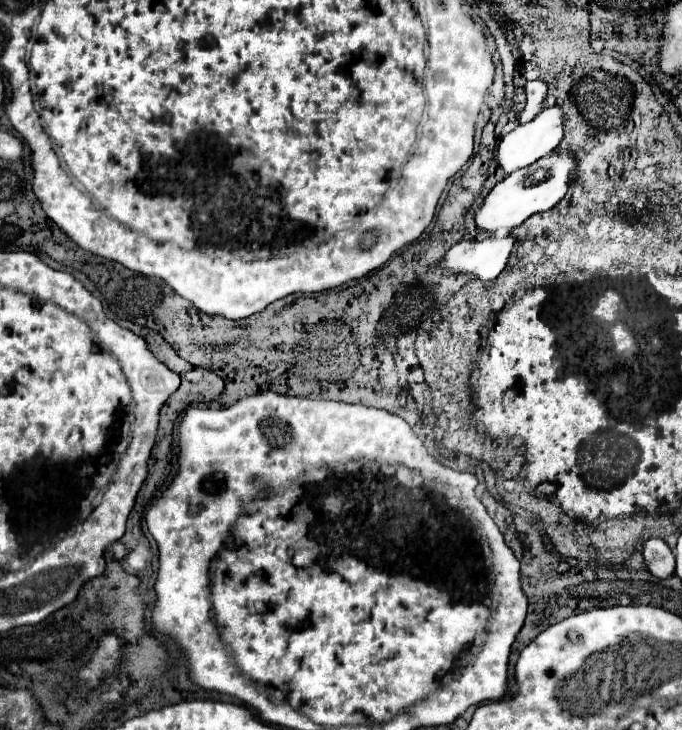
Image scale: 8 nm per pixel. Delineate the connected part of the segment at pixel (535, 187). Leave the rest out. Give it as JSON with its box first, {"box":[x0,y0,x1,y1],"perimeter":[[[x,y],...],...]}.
{"box":[474,153,574,237],"perimeter":[[[550,153],[526,169],[518,169],[504,181],[496,183],[494,189],[484,197],[484,201],[474,211],[474,221],[480,231],[492,237],[508,235],[514,227],[522,225],[530,215],[552,209],[566,193],[568,181],[574,173],[574,159],[568,153]]]}

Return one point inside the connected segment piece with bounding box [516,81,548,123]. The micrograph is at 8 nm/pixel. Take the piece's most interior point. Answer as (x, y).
(535, 90)

